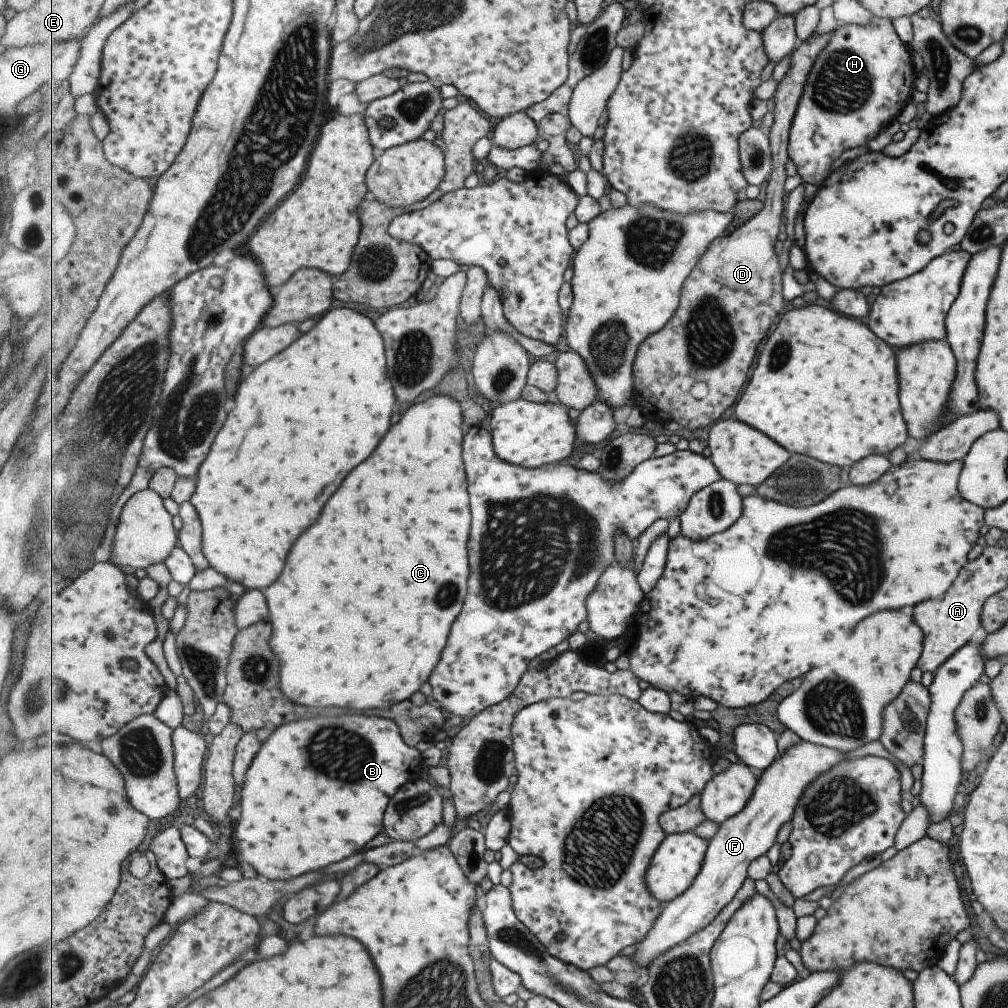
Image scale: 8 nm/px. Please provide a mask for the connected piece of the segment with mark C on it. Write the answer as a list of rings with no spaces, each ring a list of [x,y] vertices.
[[[436,394],[427,400],[420,403],[413,404],[409,407],[400,418],[401,422],[397,422],[393,426],[393,430],[389,430],[389,434],[385,436],[385,442],[381,442],[381,446],[377,448],[377,454],[373,454],[373,458],[365,460],[361,466],[357,466],[357,470],[353,470],[353,474],[349,474],[349,478],[345,480],[345,486],[341,486],[341,490],[337,490],[337,494],[329,500],[329,506],[325,506],[325,514],[319,518],[319,522],[309,528],[303,536],[301,536],[301,542],[297,542],[297,546],[293,547],[293,554],[288,554],[288,564],[285,565],[285,574],[277,579],[275,584],[269,586],[268,589],[263,590],[267,597],[267,602],[270,608],[269,620],[273,624],[273,638],[271,638],[271,648],[275,648],[273,652],[281,658],[281,682],[282,689],[285,692],[287,698],[291,698],[293,702],[297,704],[305,704],[305,706],[335,706],[335,708],[349,708],[349,710],[379,710],[379,708],[389,708],[391,704],[397,704],[406,700],[409,700],[421,686],[423,682],[428,682],[432,676],[433,670],[440,664],[441,653],[445,646],[448,645],[448,638],[452,632],[451,626],[453,622],[457,620],[457,616],[461,614],[461,608],[465,604],[465,598],[467,598],[467,580],[469,580],[469,532],[471,532],[471,506],[469,506],[469,492],[467,492],[468,474],[466,464],[464,461],[464,437],[463,432],[464,423],[464,410],[461,403],[449,395]]]

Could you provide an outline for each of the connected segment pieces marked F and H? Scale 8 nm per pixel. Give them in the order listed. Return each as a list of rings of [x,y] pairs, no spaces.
[[[802,739],[801,742],[790,746],[790,749],[780,754],[778,759],[767,770],[760,772],[759,784],[751,800],[740,813],[737,813],[735,817],[728,818],[727,821],[721,824],[719,832],[710,840],[704,865],[696,881],[680,897],[665,904],[655,926],[649,931],[647,938],[636,946],[635,954],[631,957],[648,970],[648,966],[652,966],[652,962],[656,961],[657,957],[669,952],[678,944],[689,940],[695,933],[701,932],[707,925],[711,924],[736,897],[745,881],[748,880],[748,868],[752,865],[752,862],[756,858],[763,857],[764,854],[767,854],[773,848],[773,844],[777,842],[777,834],[781,832],[782,826],[791,822],[800,804],[801,797],[804,796],[809,785],[817,777],[833,768],[838,762],[845,760],[847,759],[844,758],[841,751],[827,748],[823,745],[817,746],[817,744]]]
[[[871,15],[862,25],[838,24],[832,30],[831,40],[821,50],[811,68],[790,133],[788,153],[803,182],[818,187],[831,172],[833,161],[837,160],[842,152],[855,146],[866,145],[882,127],[897,118],[910,100],[917,74],[909,46],[897,37],[891,20]]]

